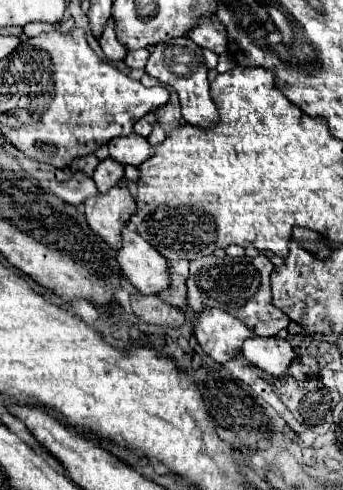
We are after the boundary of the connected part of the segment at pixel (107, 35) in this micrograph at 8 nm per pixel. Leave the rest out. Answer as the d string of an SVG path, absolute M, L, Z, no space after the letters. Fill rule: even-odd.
M110 18L110 22L106 24L104 34L100 36L100 46L102 46L102 50L104 50L104 54L106 54L108 60L112 60L112 62L120 62L120 60L124 60L124 56L126 56L126 48L124 48L124 46L118 42L118 38L116 38L114 18Z

